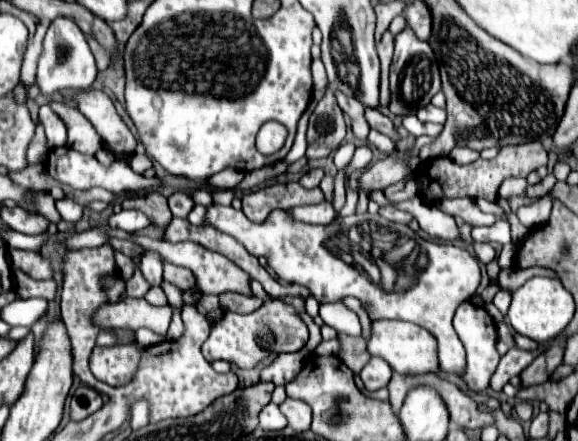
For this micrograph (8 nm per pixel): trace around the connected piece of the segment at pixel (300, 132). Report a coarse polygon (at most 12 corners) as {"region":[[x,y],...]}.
{"region":[[310,113],[298,121],[294,145],[284,161],[294,163],[306,153]]}

